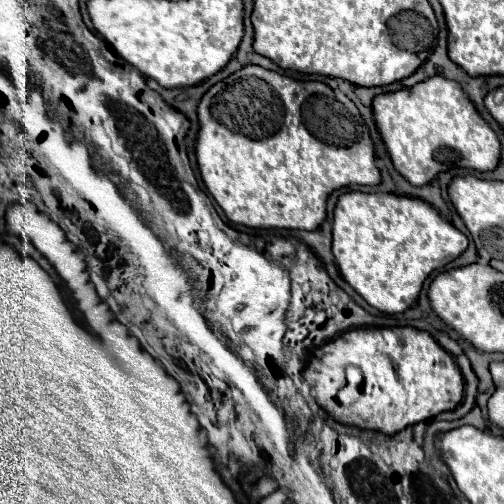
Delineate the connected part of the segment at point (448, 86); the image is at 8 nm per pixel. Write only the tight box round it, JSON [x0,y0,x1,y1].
[372,76,498,186]

